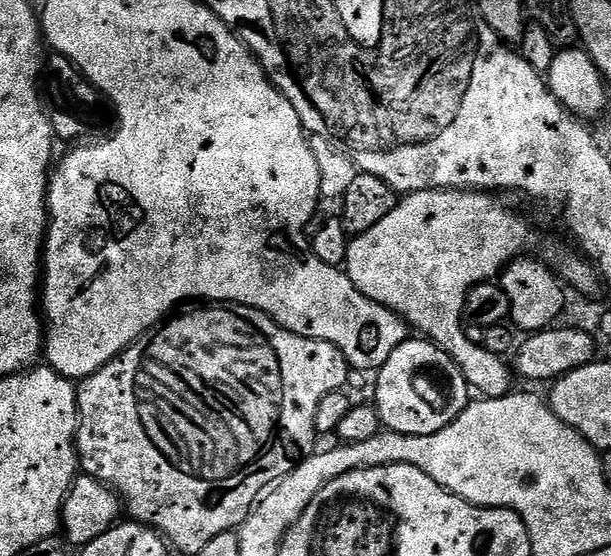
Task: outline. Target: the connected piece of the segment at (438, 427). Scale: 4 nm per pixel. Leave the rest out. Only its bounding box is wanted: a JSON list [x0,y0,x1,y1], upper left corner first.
[373,339,472,435]

